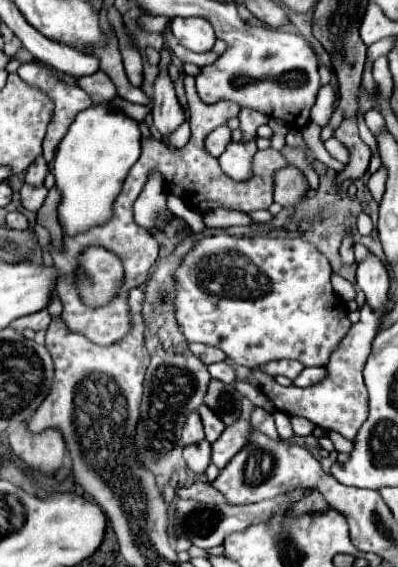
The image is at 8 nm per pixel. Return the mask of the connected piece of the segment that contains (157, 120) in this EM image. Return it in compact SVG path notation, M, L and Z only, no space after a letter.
M162 49L160 51L160 75L154 83L154 101L152 101L152 117L154 117L154 127L160 131L160 135L170 135L174 133L182 123L184 123L184 109L180 107L176 93L174 93L174 83L168 77L168 63L170 63L170 51Z

